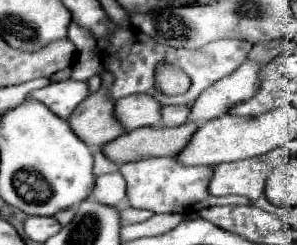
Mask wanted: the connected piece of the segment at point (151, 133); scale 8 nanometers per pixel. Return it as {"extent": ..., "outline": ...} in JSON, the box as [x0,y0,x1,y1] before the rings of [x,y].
{"extent":[101,122,197,164],"outline":[[[185,122],[177,128],[139,128],[123,132],[119,138],[101,146],[101,152],[117,164],[151,156],[175,156],[183,150],[195,128],[197,124]]]}

